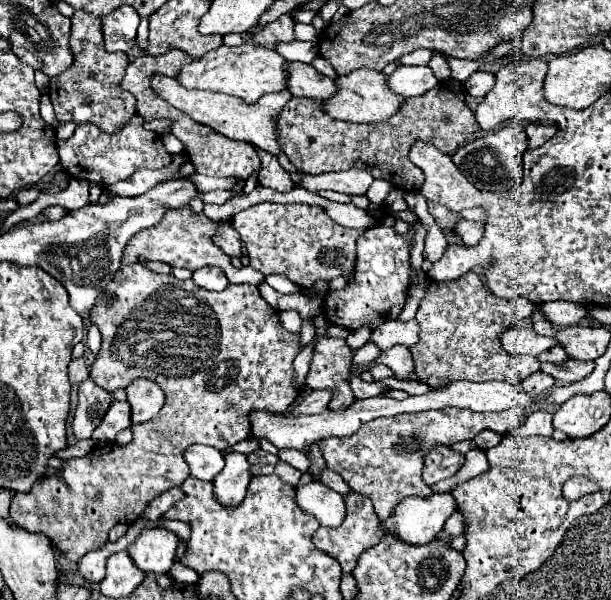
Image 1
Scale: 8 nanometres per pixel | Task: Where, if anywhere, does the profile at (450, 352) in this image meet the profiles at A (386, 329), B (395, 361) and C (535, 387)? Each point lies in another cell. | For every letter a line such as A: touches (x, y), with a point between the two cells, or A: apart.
A: touches (418, 332)
B: touches (412, 359)
C: touches (528, 376)

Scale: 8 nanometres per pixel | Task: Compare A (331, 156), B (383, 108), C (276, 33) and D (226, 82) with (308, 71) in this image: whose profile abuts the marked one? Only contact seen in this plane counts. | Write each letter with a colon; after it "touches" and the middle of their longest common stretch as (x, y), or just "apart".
A: touches (306, 96)
B: touches (332, 92)
C: apart
D: touches (284, 75)

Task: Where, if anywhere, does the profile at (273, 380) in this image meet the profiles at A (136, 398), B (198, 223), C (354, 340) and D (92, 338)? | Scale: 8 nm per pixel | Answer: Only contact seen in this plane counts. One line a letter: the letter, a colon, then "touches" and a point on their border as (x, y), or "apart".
A: touches (161, 390)
B: touches (243, 282)
C: apart
D: touches (100, 336)

